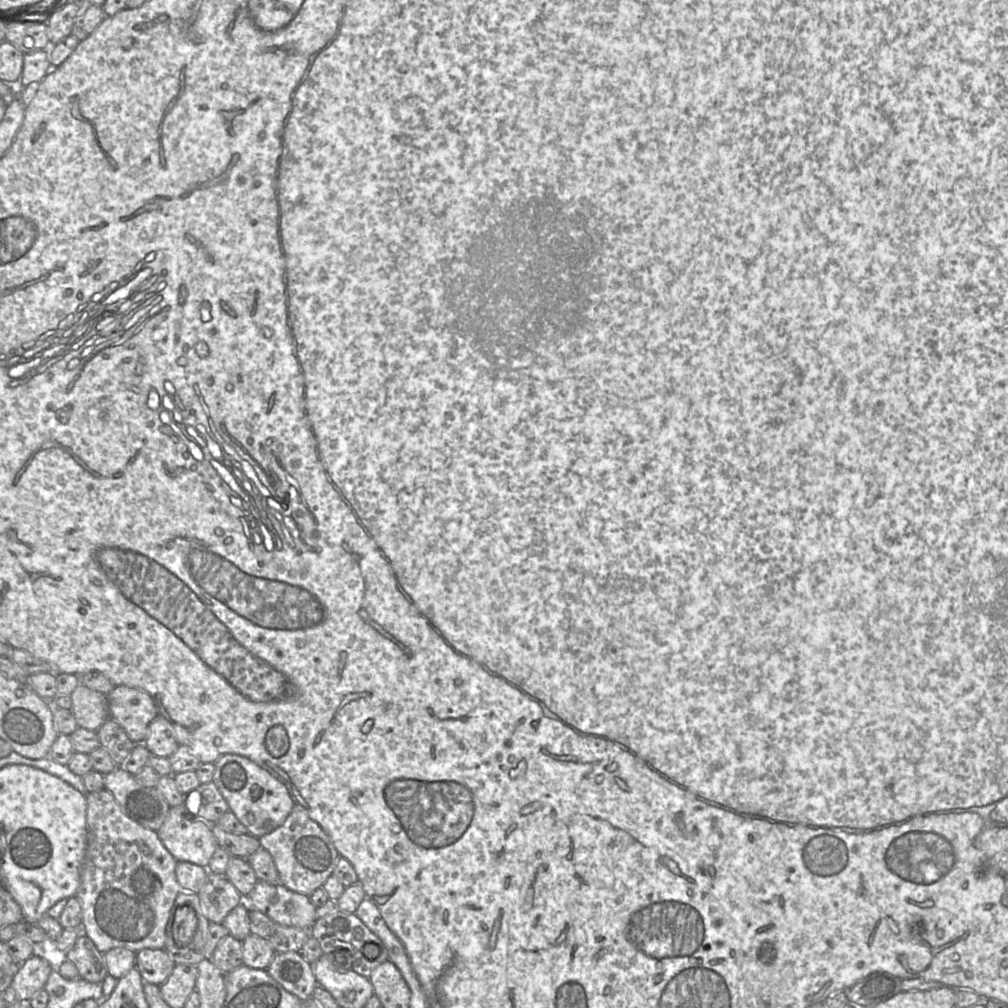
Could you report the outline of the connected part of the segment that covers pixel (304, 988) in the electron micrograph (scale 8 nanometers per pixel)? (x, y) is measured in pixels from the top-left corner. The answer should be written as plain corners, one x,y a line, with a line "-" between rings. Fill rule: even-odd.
299,952
276,953
266,970
286,991
301,1001
311,997
317,985
311,964

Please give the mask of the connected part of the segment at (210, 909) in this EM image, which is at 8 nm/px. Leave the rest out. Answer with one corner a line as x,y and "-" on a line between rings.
213,873
208,874
205,885
197,894
201,903
203,914
210,922
213,923
222,923
224,918
232,909
244,902
244,897
225,876

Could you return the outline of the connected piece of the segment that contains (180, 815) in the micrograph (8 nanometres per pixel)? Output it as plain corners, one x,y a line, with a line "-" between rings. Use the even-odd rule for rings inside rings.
182,804
170,808
157,834
177,862
190,862
204,868
219,847
211,825
192,817

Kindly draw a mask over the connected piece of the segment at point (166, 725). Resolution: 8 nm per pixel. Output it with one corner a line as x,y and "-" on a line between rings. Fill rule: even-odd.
160,715
150,723
143,744
151,755
166,758
175,753
180,746
171,724

